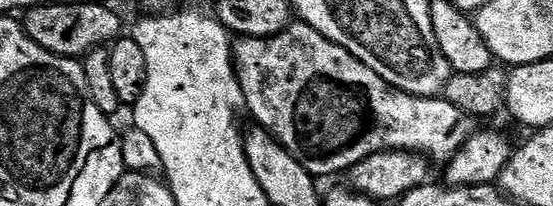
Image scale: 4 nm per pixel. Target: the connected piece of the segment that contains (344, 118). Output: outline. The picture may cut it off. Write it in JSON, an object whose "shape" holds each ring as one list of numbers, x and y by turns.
{"shape":[[293,22,281,34,269,38,245,36,236,39,233,44,233,55,235,73,243,91,243,103,246,111,251,111,251,116,255,119,252,121,258,127,270,132,279,141,279,145,285,150,289,150,289,154,293,154,293,158,297,158,297,162,301,162,301,166,305,166,305,170,309,170,309,174,316,178,335,176,338,172,346,173,353,166,357,166,357,162,361,162,378,152,413,152,431,162,434,162,434,160,450,162,463,149,465,142,477,128,476,121,472,117,466,116,461,110,457,110,457,106,453,106,453,102,433,96,411,96,408,92,395,88,389,82,385,82,385,78,381,78,376,72,369,70,369,66,365,66,365,62,353,58,353,54,349,54,349,50,337,46,332,40,325,38,317,30,313,30,302,22]]}

